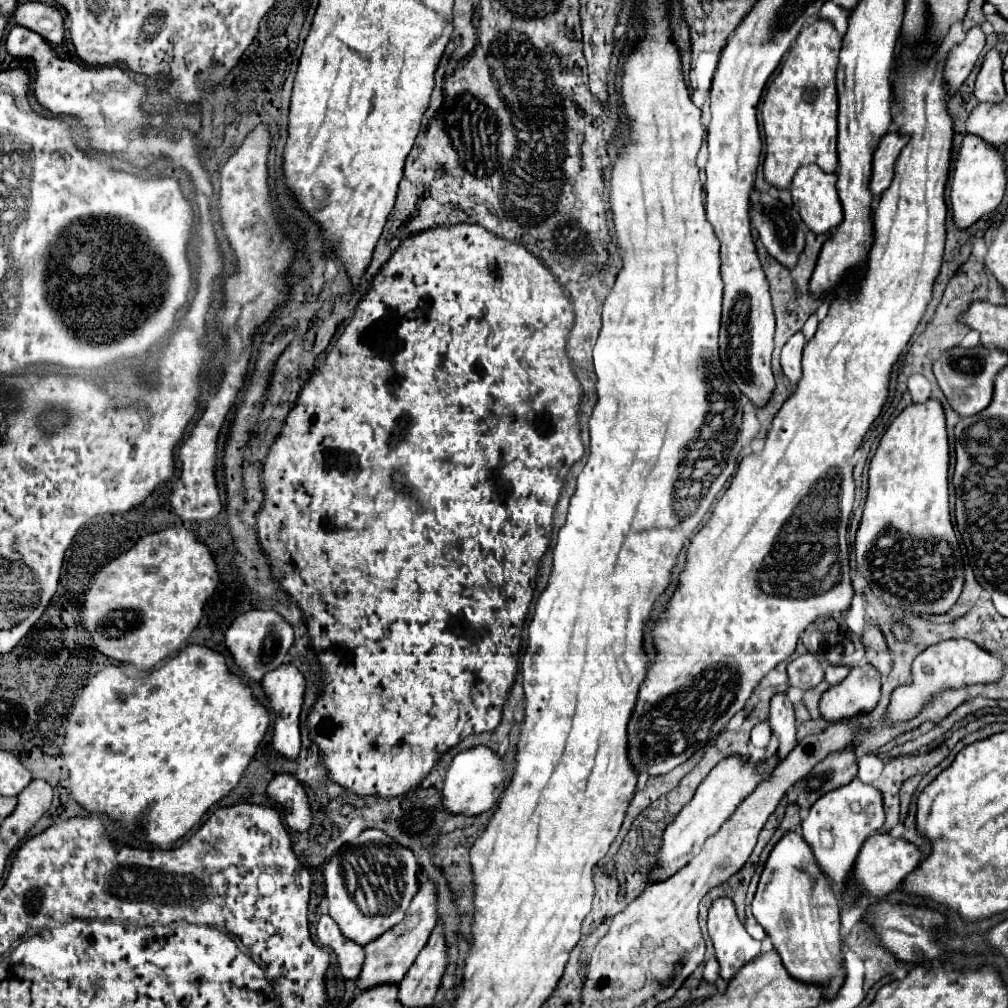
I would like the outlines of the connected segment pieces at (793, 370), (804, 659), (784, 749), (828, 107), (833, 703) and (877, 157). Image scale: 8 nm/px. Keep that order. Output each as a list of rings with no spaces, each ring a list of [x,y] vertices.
[[[797,332],[793,338],[789,338],[785,342],[785,348],[781,350],[781,368],[793,386],[797,384],[797,380],[801,376],[803,346],[805,346],[805,336],[803,336],[803,332]]]
[[[809,652],[789,662],[787,674],[789,674],[789,684],[801,690],[809,690],[823,680],[823,668]]]
[[[775,694],[771,698],[771,714],[769,724],[775,734],[779,734],[779,758],[783,760],[795,748],[795,716],[793,704],[787,694]]]
[[[815,20],[797,36],[779,74],[763,98],[765,128],[765,182],[777,190],[787,190],[797,168],[817,164],[823,172],[835,172],[837,158],[837,90],[835,72],[839,64],[841,38],[829,20]]]
[[[873,664],[851,668],[847,678],[821,696],[821,716],[829,722],[871,712],[879,702],[881,674]]]
[[[887,132],[879,140],[879,146],[873,154],[873,172],[869,182],[869,190],[873,192],[875,198],[889,188],[893,180],[893,164],[905,144],[907,144],[907,136],[897,136],[897,132]]]

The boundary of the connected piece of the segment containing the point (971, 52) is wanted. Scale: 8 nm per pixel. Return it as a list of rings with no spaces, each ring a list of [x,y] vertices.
[[[975,26],[967,32],[965,40],[949,52],[949,58],[945,64],[945,80],[949,84],[949,94],[955,94],[957,88],[963,84],[963,80],[969,76],[985,46],[985,40],[987,40],[987,34],[983,32],[983,28]]]

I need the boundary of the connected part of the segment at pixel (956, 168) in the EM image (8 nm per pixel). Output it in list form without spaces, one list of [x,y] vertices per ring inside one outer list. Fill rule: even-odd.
[[[965,136],[951,172],[951,208],[955,224],[959,228],[969,228],[981,216],[993,212],[1005,194],[1005,186],[1007,164],[1003,152],[999,148],[993,148],[991,144],[985,144],[985,140],[981,140],[979,136]]]

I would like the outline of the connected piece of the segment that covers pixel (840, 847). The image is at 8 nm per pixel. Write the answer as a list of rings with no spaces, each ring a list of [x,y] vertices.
[[[853,778],[849,784],[835,788],[833,792],[827,792],[821,796],[805,814],[801,822],[801,836],[811,846],[819,866],[829,876],[829,880],[837,886],[841,898],[853,906],[855,900],[849,898],[851,894],[845,888],[847,876],[855,864],[857,852],[867,836],[879,832],[885,822],[885,808],[883,808],[883,796],[881,790],[863,784],[859,778]]]

